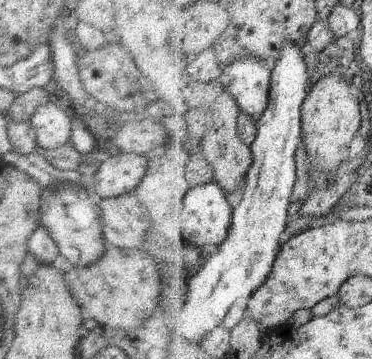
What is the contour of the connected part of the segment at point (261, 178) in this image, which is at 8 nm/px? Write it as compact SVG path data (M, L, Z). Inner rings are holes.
M291 40L286 44L284 51L282 52L282 57L280 60L274 64L273 70L273 80L271 85L271 104L268 106L267 112L263 115L263 118L259 121L259 134L256 138L256 141L253 143L253 154L255 157L255 164L252 166L252 169L249 171L249 176L247 177L247 185L245 187L245 194L241 204L235 209L234 221L231 227L231 232L229 238L226 240L226 243L223 243L219 248L216 248L212 251L208 251L202 255L193 257L192 266L193 273L189 282L189 292L187 303L182 312L182 324L180 324L180 317L174 317L174 324L171 325L173 332L183 332L186 333L172 333L172 334L184 334L186 335L186 339L190 341L194 341L194 343L202 343L205 341L205 337L211 334L213 331L216 331L222 323L224 323L224 319L226 319L226 315L231 312L231 309L235 307L240 301L250 300L250 298L256 293L256 290L259 290L262 285L268 281L268 278L271 276L272 270L275 268L276 260L279 259L279 255L281 254L281 249L284 246L283 243L283 235L284 232L288 229L289 219L290 219L290 203L292 203L292 197L294 197L294 187L296 187L296 183L298 183L298 161L296 161L296 153L298 153L298 147L303 143L303 105L307 100L308 94L306 93L306 88L311 87L311 73L310 66L307 62L307 53L303 46L300 46L298 42L294 42Z

